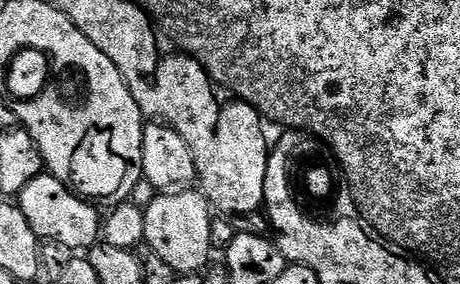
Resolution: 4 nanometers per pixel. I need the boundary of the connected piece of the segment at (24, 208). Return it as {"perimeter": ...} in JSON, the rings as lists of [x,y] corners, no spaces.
{"perimeter":[[[50,174],[33,178],[25,190],[17,198],[17,207],[25,214],[25,222],[29,222],[29,230],[39,237],[40,241],[60,244],[63,248],[90,249],[101,236],[101,212],[92,201],[78,196],[63,183]]]}

